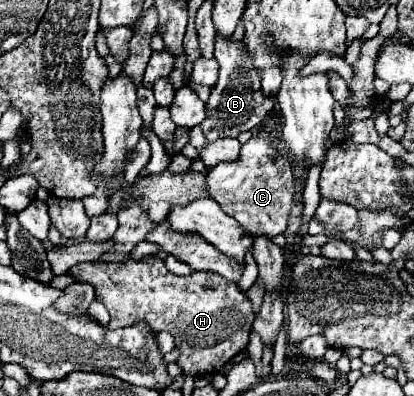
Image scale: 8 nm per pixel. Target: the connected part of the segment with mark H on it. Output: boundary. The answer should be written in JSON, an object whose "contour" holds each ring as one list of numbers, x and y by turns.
{"contour":[[145,257,141,261,129,259,127,263,79,263,71,273,95,287,97,299,107,307,111,321,107,329,119,329,145,321,153,333,169,331,179,349,177,365,185,375,203,377,219,373,237,353,247,345,253,309,251,301,239,287,219,273,197,273,187,277,173,275,165,269,161,259]]}

